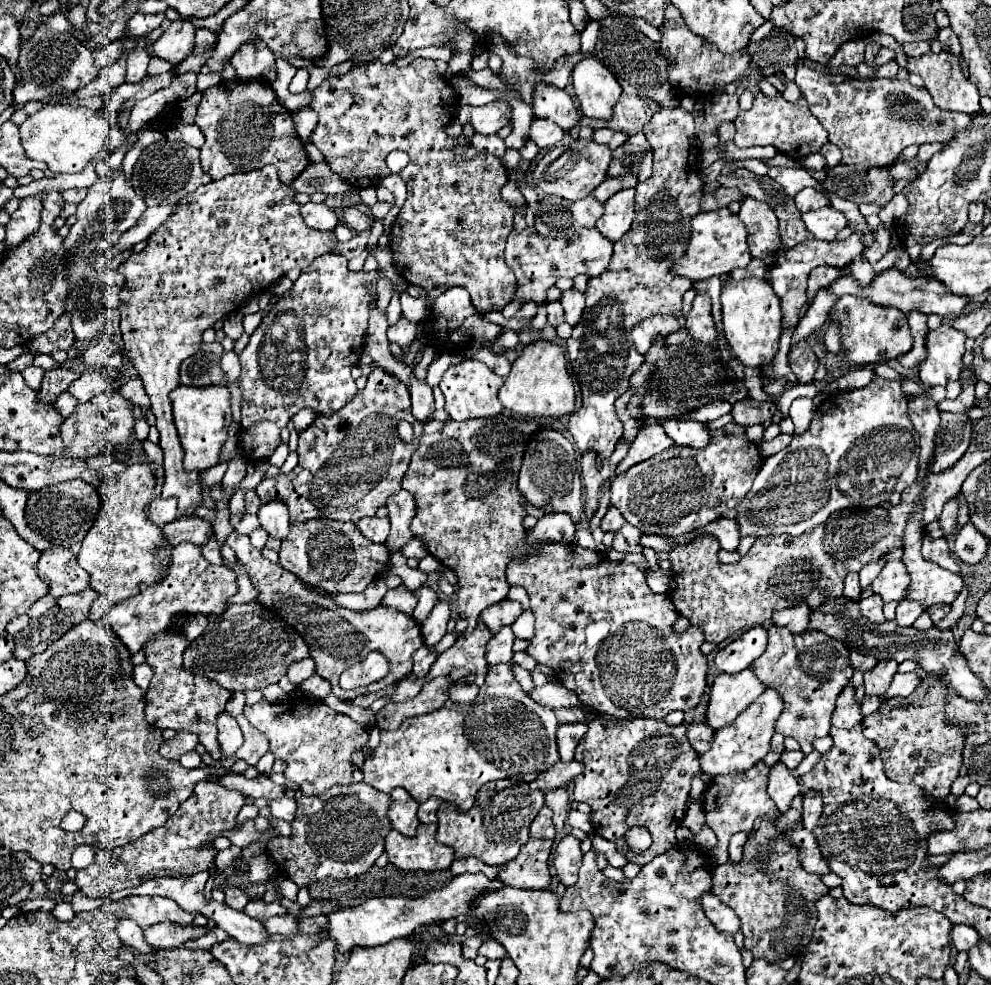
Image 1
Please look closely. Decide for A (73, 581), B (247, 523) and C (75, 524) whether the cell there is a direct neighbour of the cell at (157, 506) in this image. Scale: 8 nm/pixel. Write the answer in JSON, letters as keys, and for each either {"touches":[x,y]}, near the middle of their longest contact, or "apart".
{"A":"apart","B":"apart","C":"apart"}

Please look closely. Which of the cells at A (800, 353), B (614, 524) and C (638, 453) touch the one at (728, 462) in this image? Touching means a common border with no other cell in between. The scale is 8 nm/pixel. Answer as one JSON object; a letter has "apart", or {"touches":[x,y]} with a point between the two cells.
{"A":"apart","B":{"touches":[619,512]},"C":{"touches":[645,460]}}

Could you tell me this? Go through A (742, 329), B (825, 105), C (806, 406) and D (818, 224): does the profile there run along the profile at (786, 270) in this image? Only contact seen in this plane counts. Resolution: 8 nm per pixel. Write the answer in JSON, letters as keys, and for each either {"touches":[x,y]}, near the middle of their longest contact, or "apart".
{"A":{"touches":[778,298]},"B":"apart","C":"apart","D":{"touches":[823,240]}}

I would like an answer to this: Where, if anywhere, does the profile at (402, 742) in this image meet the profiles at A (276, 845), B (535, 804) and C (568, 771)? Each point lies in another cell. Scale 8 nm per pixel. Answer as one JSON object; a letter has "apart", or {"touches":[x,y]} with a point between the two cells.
{"A":{"touches":[375,787]},"B":{"touches":[479,790]},"C":{"touches":[544,770]}}

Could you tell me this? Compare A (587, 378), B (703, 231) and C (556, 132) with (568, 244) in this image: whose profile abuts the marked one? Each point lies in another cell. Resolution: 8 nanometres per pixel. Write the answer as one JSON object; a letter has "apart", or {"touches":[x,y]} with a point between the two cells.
{"A":{"touches":[608,265]},"B":"apart","C":"apart"}

